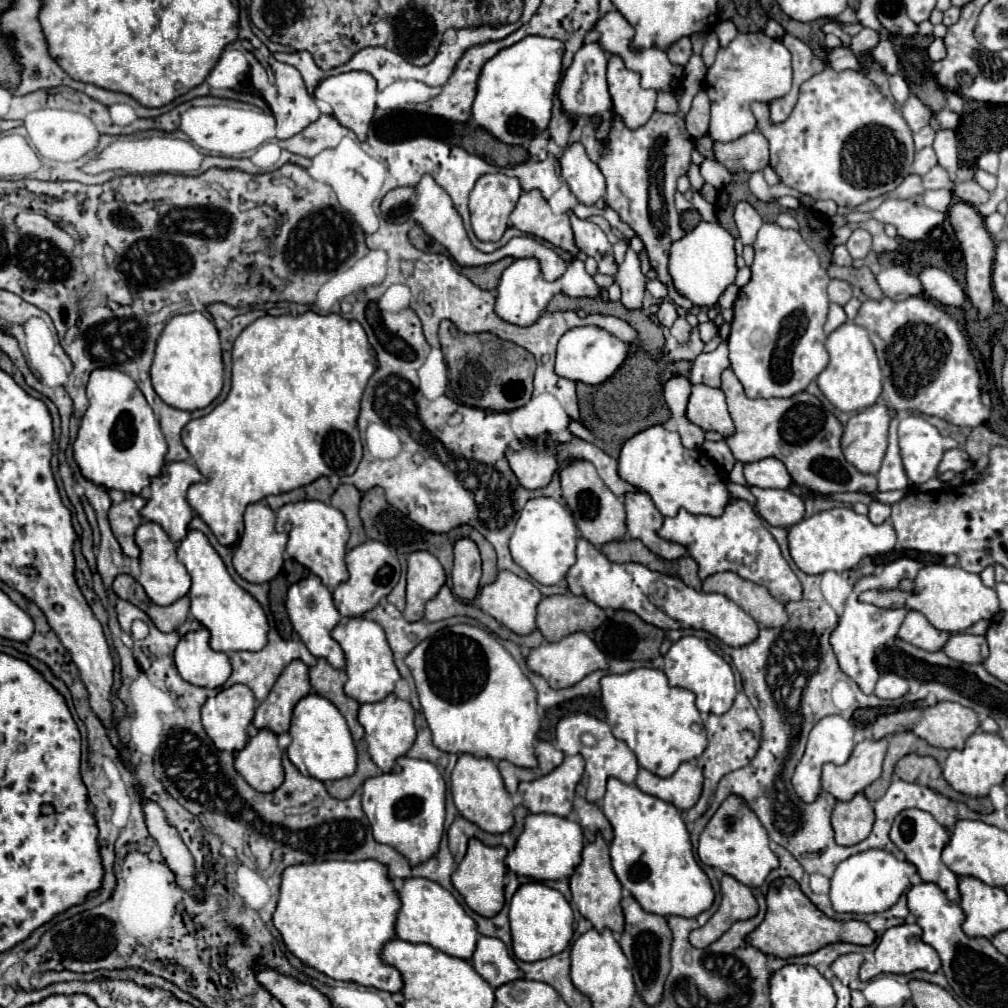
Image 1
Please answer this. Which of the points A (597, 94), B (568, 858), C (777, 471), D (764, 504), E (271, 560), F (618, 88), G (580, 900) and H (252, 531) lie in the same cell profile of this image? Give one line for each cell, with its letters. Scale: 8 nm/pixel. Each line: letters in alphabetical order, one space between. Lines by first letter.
A
B
C
D
E H
F
G

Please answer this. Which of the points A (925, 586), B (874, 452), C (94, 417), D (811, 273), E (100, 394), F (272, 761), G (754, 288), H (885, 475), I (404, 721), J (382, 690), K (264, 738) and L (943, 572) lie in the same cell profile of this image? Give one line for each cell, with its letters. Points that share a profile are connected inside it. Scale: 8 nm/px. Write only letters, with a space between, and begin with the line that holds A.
A L
B
C E
D G
F K
H
I
J

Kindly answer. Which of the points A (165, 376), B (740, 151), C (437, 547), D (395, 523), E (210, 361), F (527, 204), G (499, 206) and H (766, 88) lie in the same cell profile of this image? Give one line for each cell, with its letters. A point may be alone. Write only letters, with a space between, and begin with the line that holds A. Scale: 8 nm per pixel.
A E
B
C D
F
G
H

